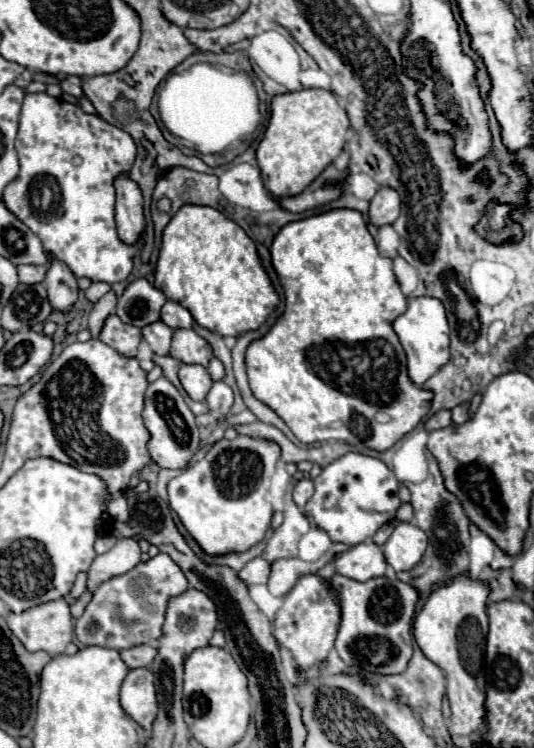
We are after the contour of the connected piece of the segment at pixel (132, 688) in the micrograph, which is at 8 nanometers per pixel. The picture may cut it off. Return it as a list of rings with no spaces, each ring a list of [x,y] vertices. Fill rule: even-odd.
[[[139,668],[139,670],[129,670],[121,686],[123,710],[149,732],[157,718],[157,694],[153,682],[155,676],[147,668]]]

